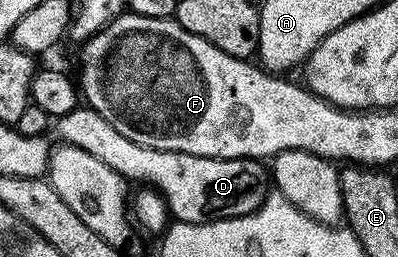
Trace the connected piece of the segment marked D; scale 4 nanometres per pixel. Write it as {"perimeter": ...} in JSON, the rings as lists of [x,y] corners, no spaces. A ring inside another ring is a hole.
{"perimeter":[[[88,107],[72,109],[67,115],[56,118],[55,129],[56,125],[57,133],[61,136],[60,140],[64,144],[79,147],[83,151],[87,151],[87,155],[95,155],[95,159],[107,163],[107,167],[111,167],[111,171],[115,171],[125,178],[126,182],[145,181],[141,183],[148,183],[152,188],[158,190],[162,199],[165,200],[165,206],[169,208],[170,214],[177,221],[200,225],[203,221],[219,221],[222,217],[242,217],[260,209],[271,192],[270,174],[267,172],[266,166],[264,169],[261,166],[264,164],[257,159],[196,157],[186,153],[165,153],[161,149],[143,147],[139,143],[127,139],[127,135],[119,135],[119,131],[115,131],[115,127],[111,127],[111,123],[107,123],[107,119],[103,119],[103,115],[99,115],[94,109]]]}

